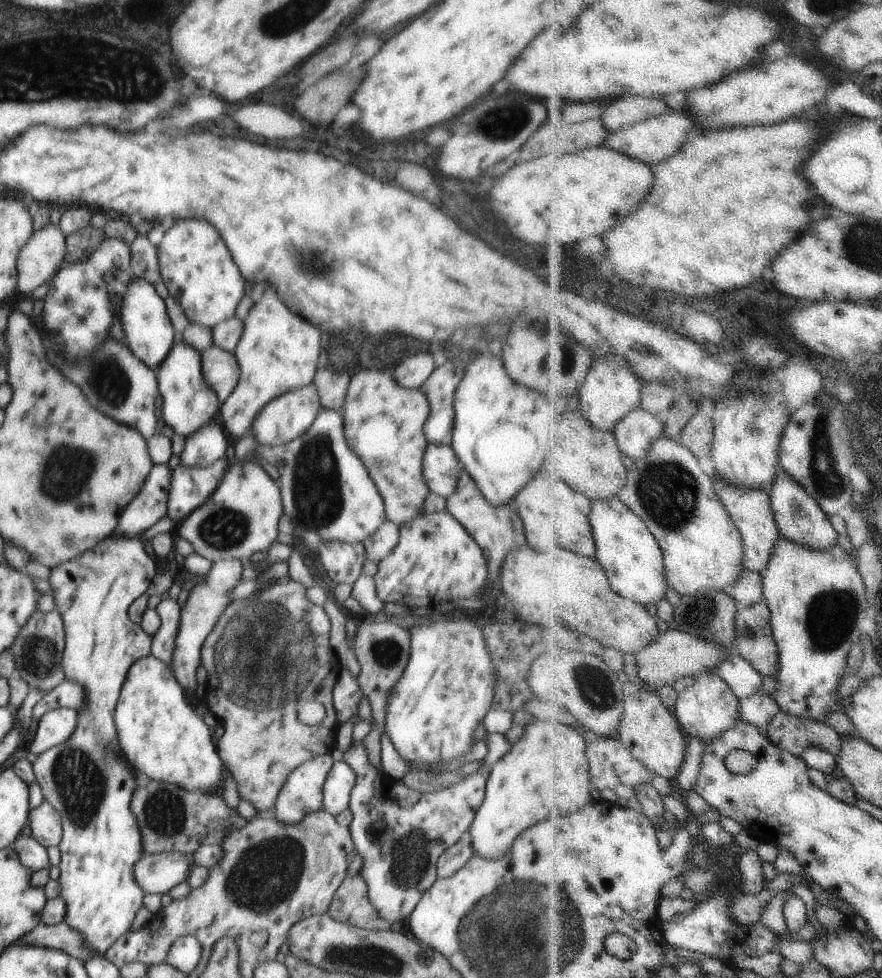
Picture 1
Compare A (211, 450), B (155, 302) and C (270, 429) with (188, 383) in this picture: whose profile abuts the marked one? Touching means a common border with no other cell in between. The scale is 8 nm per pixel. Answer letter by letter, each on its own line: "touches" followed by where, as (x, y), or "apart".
A: touches (199, 427)
B: touches (166, 353)
C: apart

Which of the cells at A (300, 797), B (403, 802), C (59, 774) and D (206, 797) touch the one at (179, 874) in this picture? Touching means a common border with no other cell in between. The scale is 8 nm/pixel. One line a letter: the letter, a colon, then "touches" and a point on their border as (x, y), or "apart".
A: apart
B: apart
C: touches (134, 875)
D: touches (166, 852)

